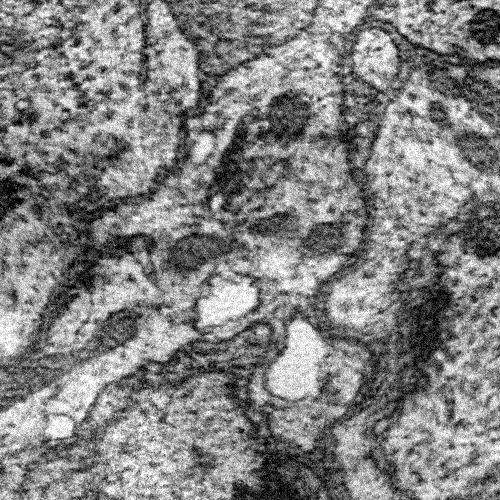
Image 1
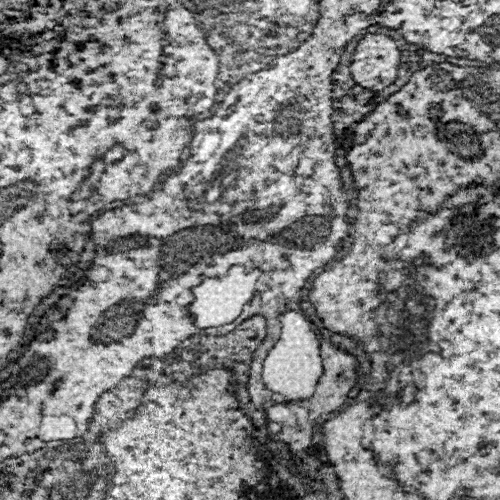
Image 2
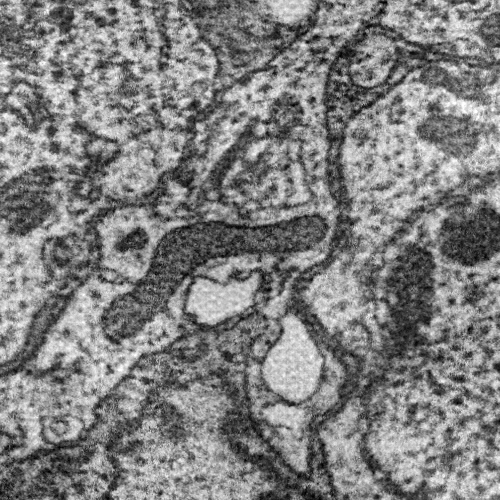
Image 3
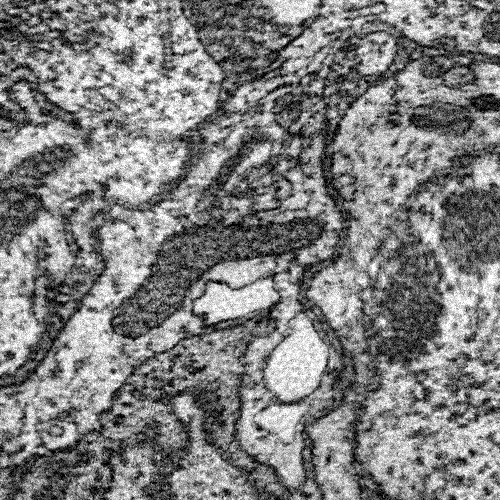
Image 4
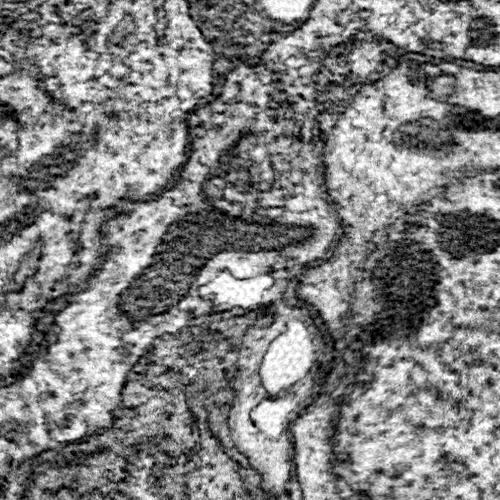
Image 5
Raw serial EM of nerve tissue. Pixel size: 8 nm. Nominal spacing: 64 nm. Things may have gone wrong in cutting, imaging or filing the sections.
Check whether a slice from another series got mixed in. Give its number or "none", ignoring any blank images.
none

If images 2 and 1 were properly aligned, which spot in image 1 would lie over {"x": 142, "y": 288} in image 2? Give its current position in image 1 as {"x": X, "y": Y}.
{"x": 146, "y": 292}

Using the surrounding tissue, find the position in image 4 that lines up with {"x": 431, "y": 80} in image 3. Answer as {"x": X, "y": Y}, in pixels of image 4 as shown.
{"x": 433, "y": 74}

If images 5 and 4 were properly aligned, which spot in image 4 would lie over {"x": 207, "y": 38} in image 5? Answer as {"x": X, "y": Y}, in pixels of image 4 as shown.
{"x": 216, "y": 60}

